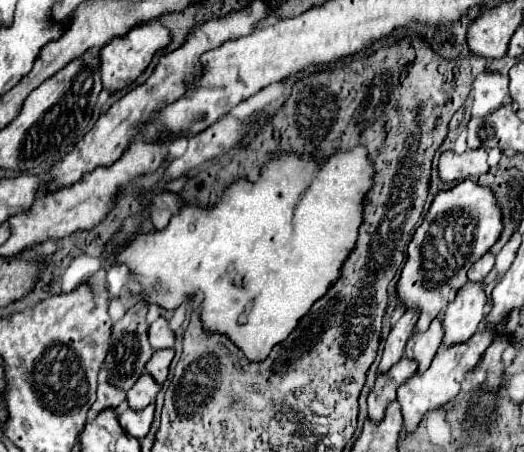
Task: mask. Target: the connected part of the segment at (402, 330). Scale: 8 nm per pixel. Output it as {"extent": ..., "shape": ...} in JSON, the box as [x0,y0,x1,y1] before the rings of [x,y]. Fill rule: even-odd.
{"extent":[379,309,419,371],"shape":[[[407,309],[403,313],[403,317],[391,327],[391,333],[385,341],[383,357],[381,357],[381,363],[379,363],[379,371],[387,371],[389,367],[393,367],[401,359],[403,347],[405,347],[407,339],[411,337],[411,333],[415,331],[417,319],[419,319],[419,311],[417,309]]]}

